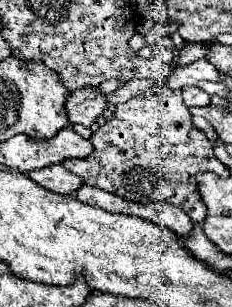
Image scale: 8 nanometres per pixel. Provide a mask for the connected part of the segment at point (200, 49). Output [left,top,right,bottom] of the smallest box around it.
[176,45,208,65]

